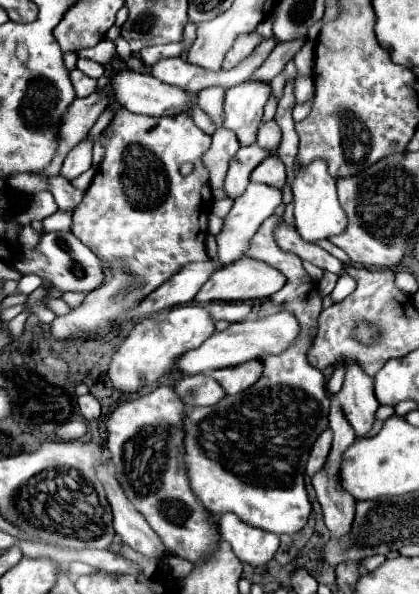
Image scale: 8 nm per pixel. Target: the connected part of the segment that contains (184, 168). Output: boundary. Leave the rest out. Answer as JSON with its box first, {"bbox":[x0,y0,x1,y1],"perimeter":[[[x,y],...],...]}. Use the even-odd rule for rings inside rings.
{"bbox":[48,109,214,339],"perimeter":[[[128,109],[116,111],[104,145],[106,153],[94,175],[94,183],[90,183],[82,203],[72,211],[72,233],[102,261],[106,279],[98,289],[90,291],[84,303],[74,307],[70,315],[56,317],[52,321],[48,333],[54,339],[80,331],[102,331],[112,319],[140,303],[184,265],[208,259],[204,243],[208,237],[206,227],[214,199],[208,183],[208,171],[200,163],[208,147],[210,135],[200,131],[184,113],[150,117],[130,113]]]}

